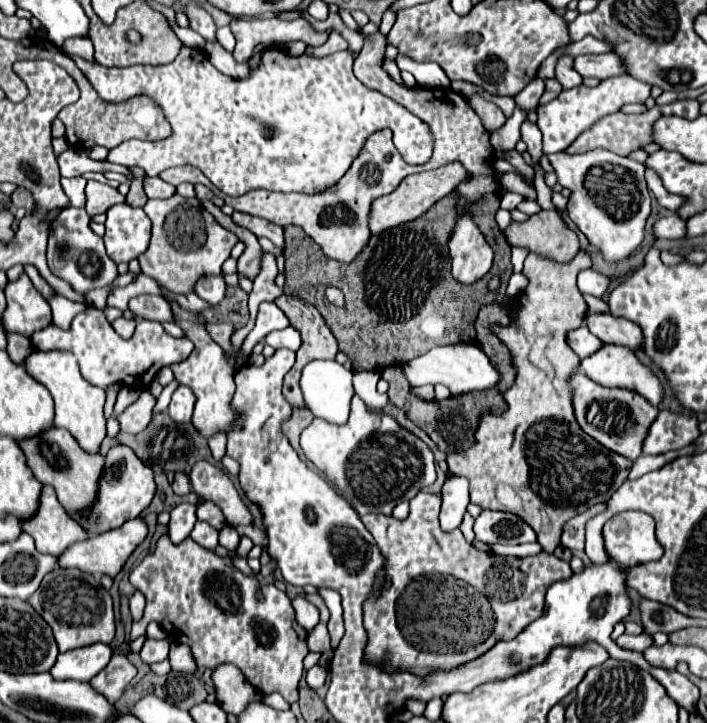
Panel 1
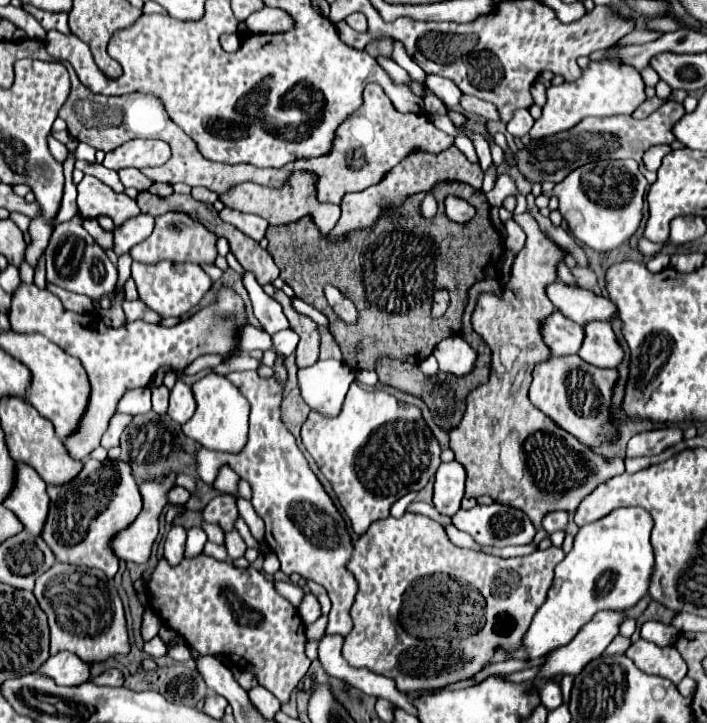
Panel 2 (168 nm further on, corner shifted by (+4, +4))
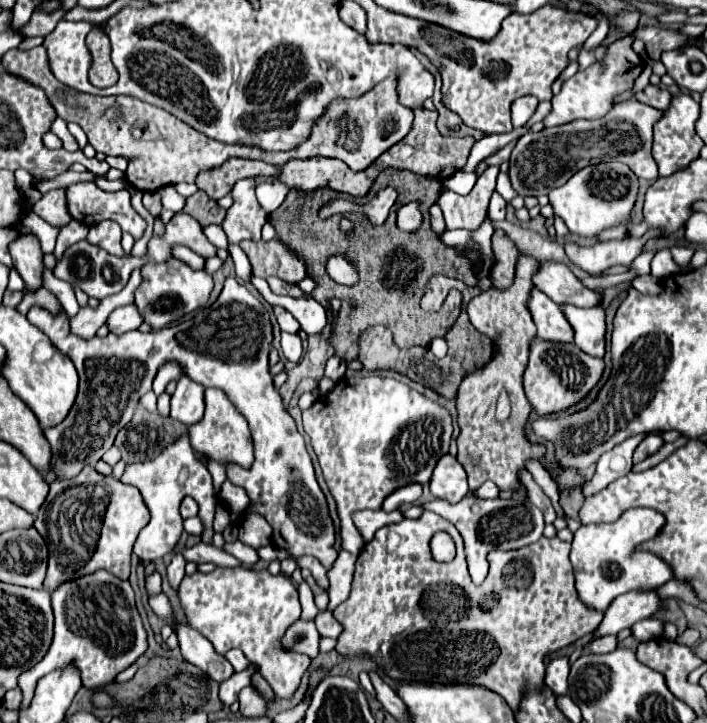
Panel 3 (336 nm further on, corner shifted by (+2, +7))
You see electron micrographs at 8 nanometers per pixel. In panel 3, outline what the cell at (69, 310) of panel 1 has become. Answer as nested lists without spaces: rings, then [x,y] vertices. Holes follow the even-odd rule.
[[[63,188],[43,194],[41,200],[33,202],[33,212],[53,226],[61,226],[61,224],[71,222],[71,216],[69,216],[67,204],[65,204],[65,190]]]

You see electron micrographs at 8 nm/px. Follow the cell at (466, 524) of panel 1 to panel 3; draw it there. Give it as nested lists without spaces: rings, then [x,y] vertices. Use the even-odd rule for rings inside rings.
[[[485,482],[485,484],[475,492],[475,496],[479,496],[479,498],[497,498],[499,492],[501,492],[501,490],[497,488],[495,482]]]

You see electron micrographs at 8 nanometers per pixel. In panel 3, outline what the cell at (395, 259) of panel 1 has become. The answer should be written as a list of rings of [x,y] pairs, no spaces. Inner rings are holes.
[[[387,168],[375,178],[371,192],[367,194],[367,198],[363,202],[371,200],[385,186],[395,186],[399,192],[399,198],[393,204],[391,214],[383,226],[373,226],[361,214],[335,214],[327,220],[321,220],[317,216],[319,208],[325,202],[339,198],[339,194],[333,192],[331,188],[317,188],[311,192],[293,188],[293,192],[287,194],[285,202],[275,212],[269,214],[269,222],[275,226],[281,242],[285,242],[297,254],[305,256],[307,274],[313,276],[319,284],[311,296],[323,306],[329,306],[329,300],[333,296],[343,302],[339,316],[331,324],[331,328],[333,328],[331,346],[337,350],[337,354],[343,360],[357,358],[357,336],[367,326],[375,326],[375,324],[387,326],[393,332],[395,344],[399,348],[401,346],[403,348],[409,348],[409,346],[425,346],[427,348],[431,344],[433,336],[445,336],[447,330],[453,326],[453,322],[459,316],[461,292],[449,294],[439,312],[425,312],[419,306],[419,300],[421,300],[423,284],[427,284],[431,274],[443,274],[443,276],[449,276],[455,280],[463,280],[467,284],[477,284],[473,266],[463,256],[463,250],[449,248],[449,246],[441,244],[439,236],[429,226],[429,206],[437,202],[437,196],[443,190],[441,182],[437,178],[419,176],[409,170]],[[407,202],[419,202],[419,208],[423,214],[423,224],[415,232],[401,232],[397,228],[397,210]],[[341,218],[349,218],[353,222],[353,230],[349,234],[343,234],[343,230],[339,228]],[[331,256],[347,256],[353,262],[353,266],[357,268],[357,274],[359,274],[359,282],[355,286],[341,286],[329,278],[325,264]]]

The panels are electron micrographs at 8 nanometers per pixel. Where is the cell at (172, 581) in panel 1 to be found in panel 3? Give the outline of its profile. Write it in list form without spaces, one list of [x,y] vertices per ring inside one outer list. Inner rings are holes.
[[[217,566],[211,574],[195,572],[193,576],[185,576],[179,588],[179,600],[185,606],[189,624],[209,638],[219,654],[241,648],[249,662],[259,664],[261,676],[277,696],[293,696],[311,658],[301,654],[269,654],[281,638],[281,632],[301,616],[297,588],[287,576],[271,576],[267,570],[247,570],[241,566]]]

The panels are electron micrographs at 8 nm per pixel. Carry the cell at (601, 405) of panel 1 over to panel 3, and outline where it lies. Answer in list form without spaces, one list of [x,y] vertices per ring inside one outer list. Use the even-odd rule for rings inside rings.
[[[535,336],[529,346],[529,364],[523,374],[523,388],[533,410],[539,416],[547,416],[551,412],[561,412],[583,400],[585,394],[599,382],[603,368],[603,358],[589,356],[581,352],[575,344],[549,342]]]

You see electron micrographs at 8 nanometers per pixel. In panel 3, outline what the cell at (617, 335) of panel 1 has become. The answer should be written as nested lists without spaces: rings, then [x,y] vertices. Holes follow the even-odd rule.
[[[539,262],[533,274],[533,286],[545,292],[553,302],[577,304],[577,306],[597,306],[599,294],[585,288],[579,278],[565,266],[557,262]]]

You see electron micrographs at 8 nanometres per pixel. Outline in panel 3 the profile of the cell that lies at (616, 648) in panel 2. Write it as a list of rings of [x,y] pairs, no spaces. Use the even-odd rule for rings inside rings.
[[[599,636],[597,640],[591,640],[583,646],[585,652],[593,652],[593,654],[607,654],[607,652],[613,652],[615,648],[617,648],[615,636]]]

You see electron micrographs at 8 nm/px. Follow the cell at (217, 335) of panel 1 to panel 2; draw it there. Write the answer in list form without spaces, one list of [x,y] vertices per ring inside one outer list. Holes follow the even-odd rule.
[[[141,299],[123,301],[123,311],[125,311],[127,321],[135,321],[135,319],[143,319],[147,323],[161,323],[163,321],[163,317],[159,313],[155,313],[151,307],[147,307]]]

